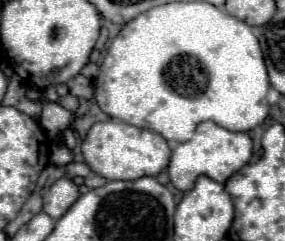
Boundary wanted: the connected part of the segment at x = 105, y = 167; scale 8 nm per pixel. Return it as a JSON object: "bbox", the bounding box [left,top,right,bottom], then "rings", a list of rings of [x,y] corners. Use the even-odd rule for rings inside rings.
{"bbox":[82,120,170,180],"rings":[[[120,120],[96,122],[82,142],[82,154],[92,172],[104,176],[106,180],[136,180],[142,176],[156,176],[170,162],[168,142],[160,134]]]}

